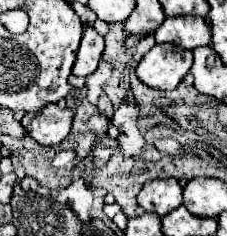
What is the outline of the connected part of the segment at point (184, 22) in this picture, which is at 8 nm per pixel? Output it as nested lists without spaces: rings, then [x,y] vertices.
[[[166,17],[154,37],[156,43],[174,43],[182,49],[210,45],[210,29],[204,17]]]

